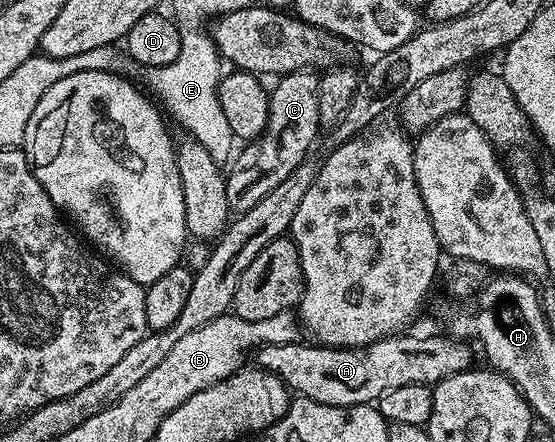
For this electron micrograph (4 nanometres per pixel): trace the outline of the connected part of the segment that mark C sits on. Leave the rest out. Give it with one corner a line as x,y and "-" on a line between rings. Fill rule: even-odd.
312,70
296,71
280,76
269,91
269,112
267,129
258,139
246,142
245,147
236,152
232,160
234,171
226,174
227,201
230,212
240,213
251,209
258,201
263,201
275,185
287,181
291,173
305,159
310,158
313,142
317,139
317,130
323,127
319,113
317,96
318,76
-
237,159
237,160
236,160

